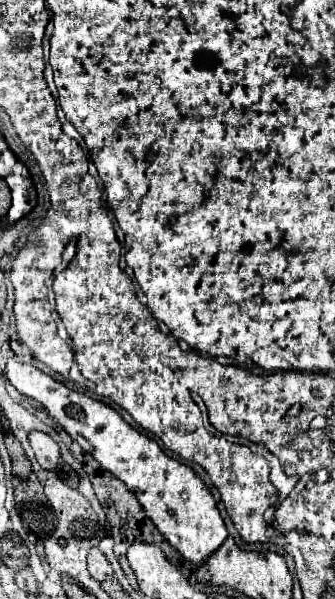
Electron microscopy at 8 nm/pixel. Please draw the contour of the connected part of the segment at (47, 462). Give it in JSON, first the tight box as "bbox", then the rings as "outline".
{"bbox":[28,432,62,470],"outline":[[[32,432],[28,438],[30,438],[30,446],[36,454],[38,464],[44,470],[56,470],[60,466],[60,460],[62,460],[58,444],[48,434],[42,434],[42,432]]]}

